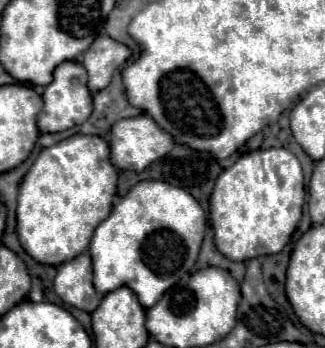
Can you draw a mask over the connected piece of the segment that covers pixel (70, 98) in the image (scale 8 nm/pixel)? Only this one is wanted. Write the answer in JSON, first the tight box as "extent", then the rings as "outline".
{"extent":[38,61,92,133],"outline":[[[68,61],[60,63],[54,71],[54,81],[44,89],[42,99],[44,99],[44,109],[38,115],[38,129],[42,133],[58,133],[66,131],[74,125],[82,125],[90,113],[92,113],[92,93],[88,91],[88,73],[78,61]]]}

